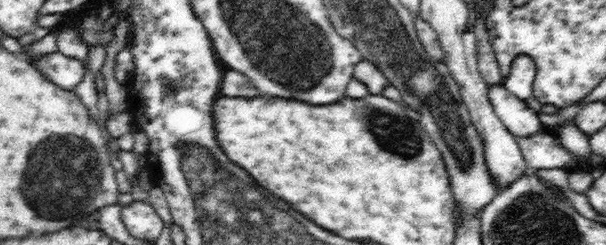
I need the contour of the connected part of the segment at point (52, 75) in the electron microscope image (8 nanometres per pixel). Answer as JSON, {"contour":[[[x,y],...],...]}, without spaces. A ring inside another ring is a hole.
{"contour":[[[59,51],[40,56],[33,65],[45,78],[67,91],[73,91],[85,74],[85,65],[81,61],[66,57]]]}

